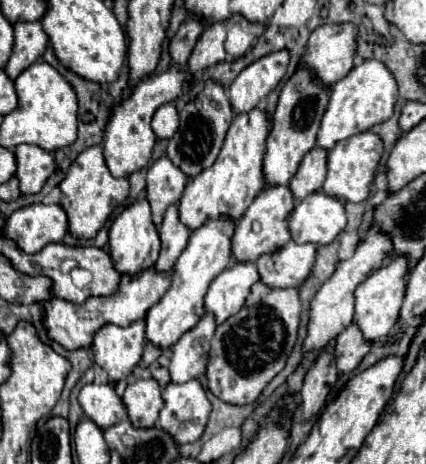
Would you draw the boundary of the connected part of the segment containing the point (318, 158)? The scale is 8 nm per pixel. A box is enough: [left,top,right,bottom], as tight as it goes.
[288,150,326,200]

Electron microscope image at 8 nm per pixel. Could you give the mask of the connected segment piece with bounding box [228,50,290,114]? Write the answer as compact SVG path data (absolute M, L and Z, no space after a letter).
M280 50L262 56L260 60L244 68L228 90L234 114L246 114L248 110L254 110L258 102L266 98L284 78L288 60L290 60L288 52Z

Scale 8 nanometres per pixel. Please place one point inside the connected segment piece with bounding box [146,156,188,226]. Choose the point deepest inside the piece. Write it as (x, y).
(164, 182)

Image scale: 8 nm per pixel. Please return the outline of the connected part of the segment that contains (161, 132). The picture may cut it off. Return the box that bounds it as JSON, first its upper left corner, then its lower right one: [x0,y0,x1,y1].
[152,102,178,138]

